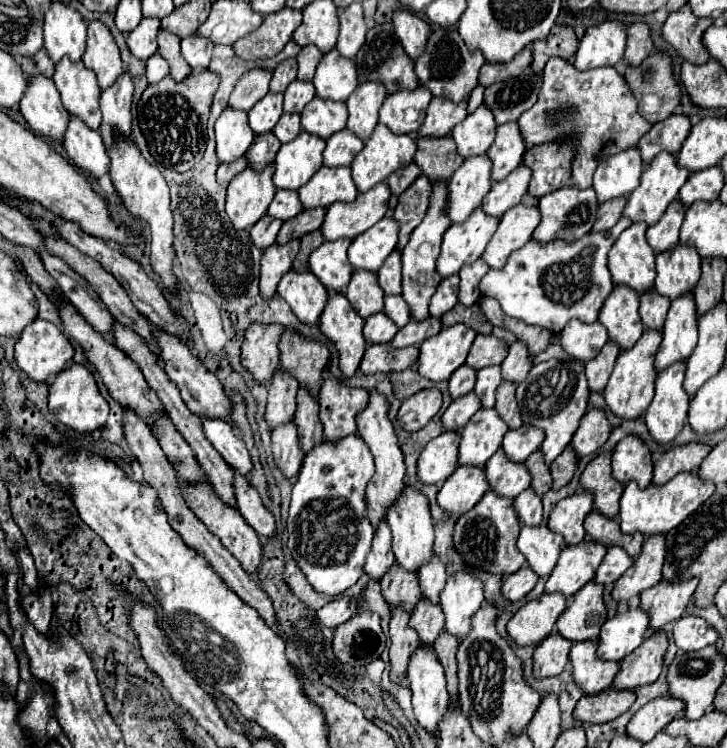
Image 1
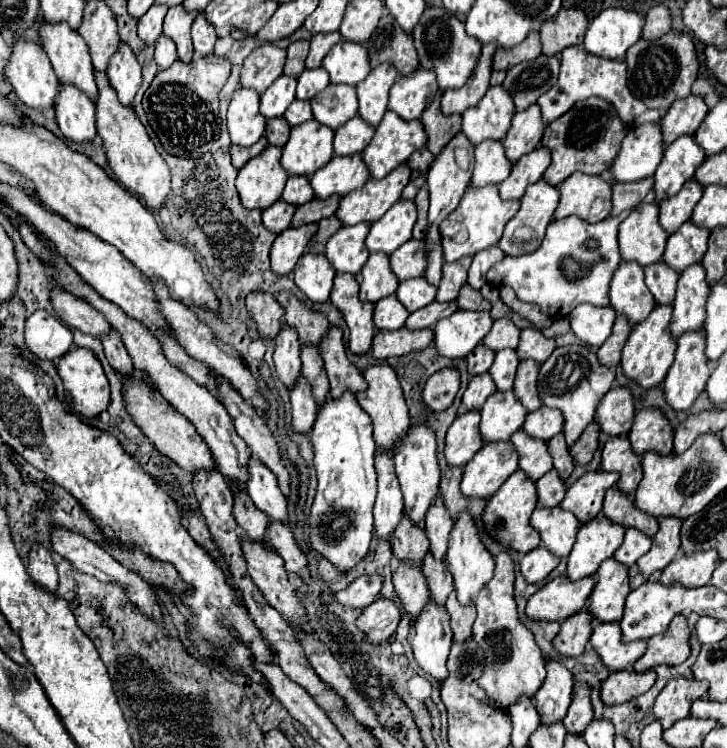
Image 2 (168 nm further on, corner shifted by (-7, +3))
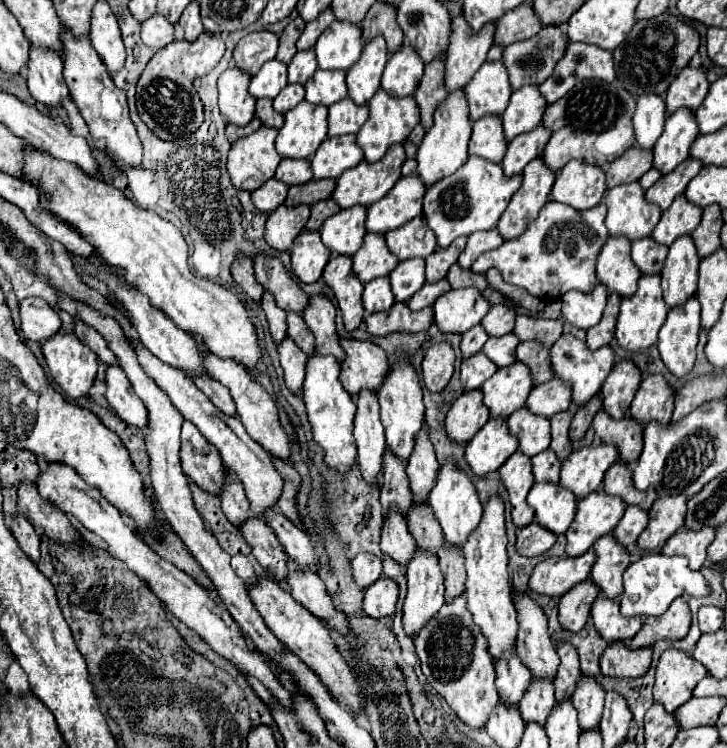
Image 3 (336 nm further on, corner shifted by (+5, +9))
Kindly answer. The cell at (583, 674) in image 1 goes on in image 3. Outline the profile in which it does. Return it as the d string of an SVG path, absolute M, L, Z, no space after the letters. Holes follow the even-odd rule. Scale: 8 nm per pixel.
M598 597L592 605L592 621L598 633L606 641L630 641L642 627L642 617L624 617L620 613L620 601L608 601Z

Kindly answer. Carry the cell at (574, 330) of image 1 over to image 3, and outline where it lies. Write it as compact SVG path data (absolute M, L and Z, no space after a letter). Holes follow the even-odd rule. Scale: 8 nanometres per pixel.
M596 283L592 293L580 293L572 289L562 297L562 315L574 327L590 329L602 319L606 299L608 299L608 289L604 289L604 285L600 283Z

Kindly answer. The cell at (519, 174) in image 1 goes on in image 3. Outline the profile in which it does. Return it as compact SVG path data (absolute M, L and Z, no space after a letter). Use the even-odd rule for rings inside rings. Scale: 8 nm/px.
M538 125L536 129L522 133L518 137L514 137L508 143L508 151L506 157L502 161L502 169L508 177L522 173L522 169L536 157L542 155L546 143L550 139L550 129L546 129L544 125Z

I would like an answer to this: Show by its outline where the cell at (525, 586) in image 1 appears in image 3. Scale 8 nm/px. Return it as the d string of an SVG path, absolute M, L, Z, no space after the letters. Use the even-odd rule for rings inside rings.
M532 521L530 525L526 525L518 531L516 549L520 555L536 557L536 555L542 555L544 551L548 551L554 543L556 543L556 535L548 533L548 529L544 529L536 521Z

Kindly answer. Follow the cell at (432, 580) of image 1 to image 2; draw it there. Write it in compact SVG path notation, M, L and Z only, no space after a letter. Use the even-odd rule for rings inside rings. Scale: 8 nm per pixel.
M438 495L434 505L428 509L428 517L426 517L426 537L430 541L430 553L434 555L434 559L444 561L446 553L448 553L448 535L452 531L454 523L448 515L448 511L444 509L442 497Z

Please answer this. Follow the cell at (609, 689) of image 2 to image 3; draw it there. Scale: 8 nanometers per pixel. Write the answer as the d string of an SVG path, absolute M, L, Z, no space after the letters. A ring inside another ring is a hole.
M622 641L612 643L600 657L600 667L604 675L616 677L642 677L652 661L652 647L628 649Z

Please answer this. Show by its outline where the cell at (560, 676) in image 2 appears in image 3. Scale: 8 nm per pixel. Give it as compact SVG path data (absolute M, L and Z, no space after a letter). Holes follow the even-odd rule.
M512 593L514 607L518 611L518 643L516 653L534 677L556 677L560 665L556 647L550 641L548 621L542 607L526 593Z

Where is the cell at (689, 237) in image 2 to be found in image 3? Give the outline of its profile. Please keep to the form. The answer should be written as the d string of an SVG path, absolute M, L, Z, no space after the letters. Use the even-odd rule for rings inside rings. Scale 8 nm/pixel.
M684 195L676 197L668 211L662 211L662 217L652 231L652 237L662 245L672 245L680 235L690 235L700 223L702 209L692 205Z

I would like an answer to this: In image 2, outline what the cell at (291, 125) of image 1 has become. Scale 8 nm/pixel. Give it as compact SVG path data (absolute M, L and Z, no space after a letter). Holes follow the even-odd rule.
M294 101L286 113L284 113L284 119L288 121L290 127L296 127L298 123L306 123L312 119L312 111L310 111L310 101Z

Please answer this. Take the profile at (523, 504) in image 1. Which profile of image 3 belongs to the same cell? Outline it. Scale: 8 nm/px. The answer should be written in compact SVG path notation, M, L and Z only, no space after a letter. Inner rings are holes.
M544 449L536 457L532 457L532 463L534 463L536 481L554 481L554 483L558 481L562 461L558 461L558 457L552 453L552 449Z

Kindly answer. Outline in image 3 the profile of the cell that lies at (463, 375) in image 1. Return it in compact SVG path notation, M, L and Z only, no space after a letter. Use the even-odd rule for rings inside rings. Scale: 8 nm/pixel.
M482 325L472 327L468 333L462 335L462 343L460 343L462 355L464 355L464 357L472 357L472 355L476 355L476 353L484 347L484 343L486 343L488 339L490 339L490 335L484 331Z

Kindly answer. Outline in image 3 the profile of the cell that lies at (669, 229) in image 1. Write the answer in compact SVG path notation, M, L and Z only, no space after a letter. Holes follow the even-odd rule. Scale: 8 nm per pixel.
M688 157L688 161L682 161L668 177L660 177L648 191L646 191L646 197L650 203L656 203L660 205L660 209L668 209L670 203L680 195L684 193L686 185L690 183L692 177L698 175L698 171L702 169L700 161L696 161L694 157Z

